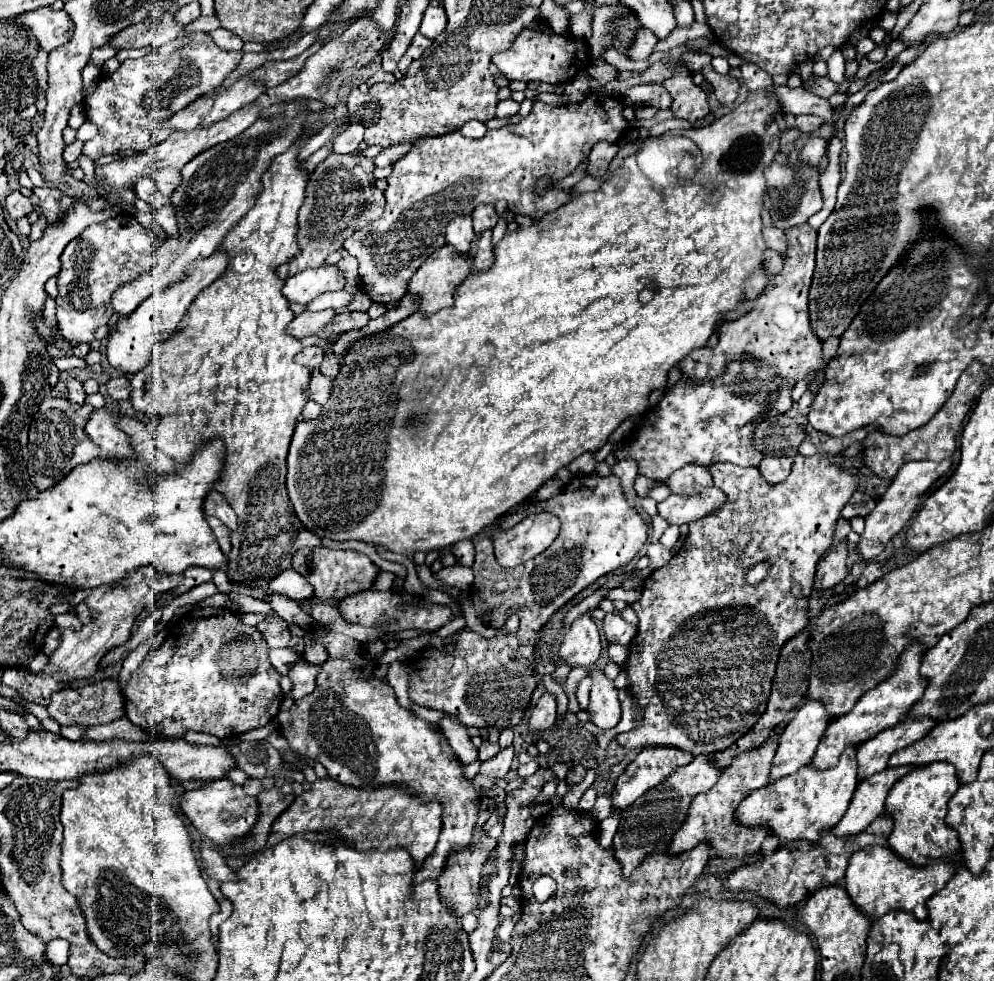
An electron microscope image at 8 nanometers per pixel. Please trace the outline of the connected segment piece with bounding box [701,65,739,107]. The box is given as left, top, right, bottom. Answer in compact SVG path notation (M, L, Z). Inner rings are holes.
M711 65L703 67L701 73L711 83L711 87L715 91L719 103L731 107L733 101L735 101L735 97L737 97L737 91L739 91L739 81L735 77L731 77L731 75L719 75Z

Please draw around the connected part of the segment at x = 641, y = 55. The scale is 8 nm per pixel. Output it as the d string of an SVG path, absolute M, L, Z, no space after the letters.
M641 27L641 31L639 31L639 35L637 35L637 41L635 41L635 47L627 53L631 59L635 59L635 61L645 61L649 55L651 55L651 51L653 51L653 47L657 45L657 37L655 37L655 33L651 33L651 31L647 31L645 27Z

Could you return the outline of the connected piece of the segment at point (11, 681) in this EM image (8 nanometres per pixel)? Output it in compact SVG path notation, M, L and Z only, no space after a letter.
M141 567L139 571L133 571L131 575L127 575L127 579L123 579L123 581L117 581L113 585L97 587L85 599L89 609L99 611L99 615L93 617L93 623L85 625L81 631L61 629L63 641L49 655L49 665L45 667L43 673L35 675L35 673L29 673L27 669L11 669L11 671L3 673L3 683L17 689L23 699L47 705L51 693L63 689L69 679L91 677L97 671L97 663L101 661L101 657L111 647L117 647L117 645L121 645L129 639L131 625L137 619L137 615L143 611L143 607L147 603L155 603L157 593L163 593L163 591L169 591L169 589L177 587L181 581L183 581L183 575L159 575L155 571L155 567Z

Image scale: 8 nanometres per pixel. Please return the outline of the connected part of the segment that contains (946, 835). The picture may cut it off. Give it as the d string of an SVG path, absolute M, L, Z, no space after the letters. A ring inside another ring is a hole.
M935 761L929 765L921 765L911 773L903 775L885 801L885 811L893 815L895 825L889 835L889 847L897 851L899 857L907 859L913 865L923 865L931 859L953 857L959 849L959 835L953 827L947 825L947 803L959 789L959 777L951 763Z

